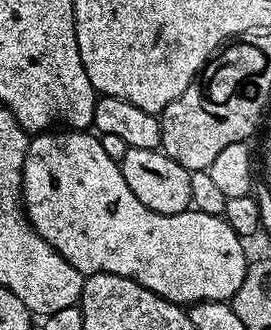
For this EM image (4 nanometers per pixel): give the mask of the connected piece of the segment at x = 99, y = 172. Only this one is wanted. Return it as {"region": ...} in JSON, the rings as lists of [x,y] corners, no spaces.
{"region":[[[46,131],[38,133],[29,142],[29,150],[25,152],[25,166],[21,172],[21,196],[25,206],[25,215],[33,225],[33,230],[48,243],[52,249],[57,249],[71,267],[75,267],[79,272],[86,275],[91,273],[110,273],[111,275],[123,275],[143,287],[147,287],[155,295],[163,299],[173,301],[176,305],[188,307],[194,301],[229,301],[239,291],[239,287],[245,278],[247,260],[245,261],[245,249],[242,238],[237,236],[235,231],[231,231],[229,224],[225,222],[224,216],[203,215],[192,207],[185,209],[181,213],[156,213],[151,211],[139,199],[135,199],[135,191],[127,187],[127,179],[123,179],[123,171],[120,164],[103,151],[103,143],[100,136],[89,131]]]}

